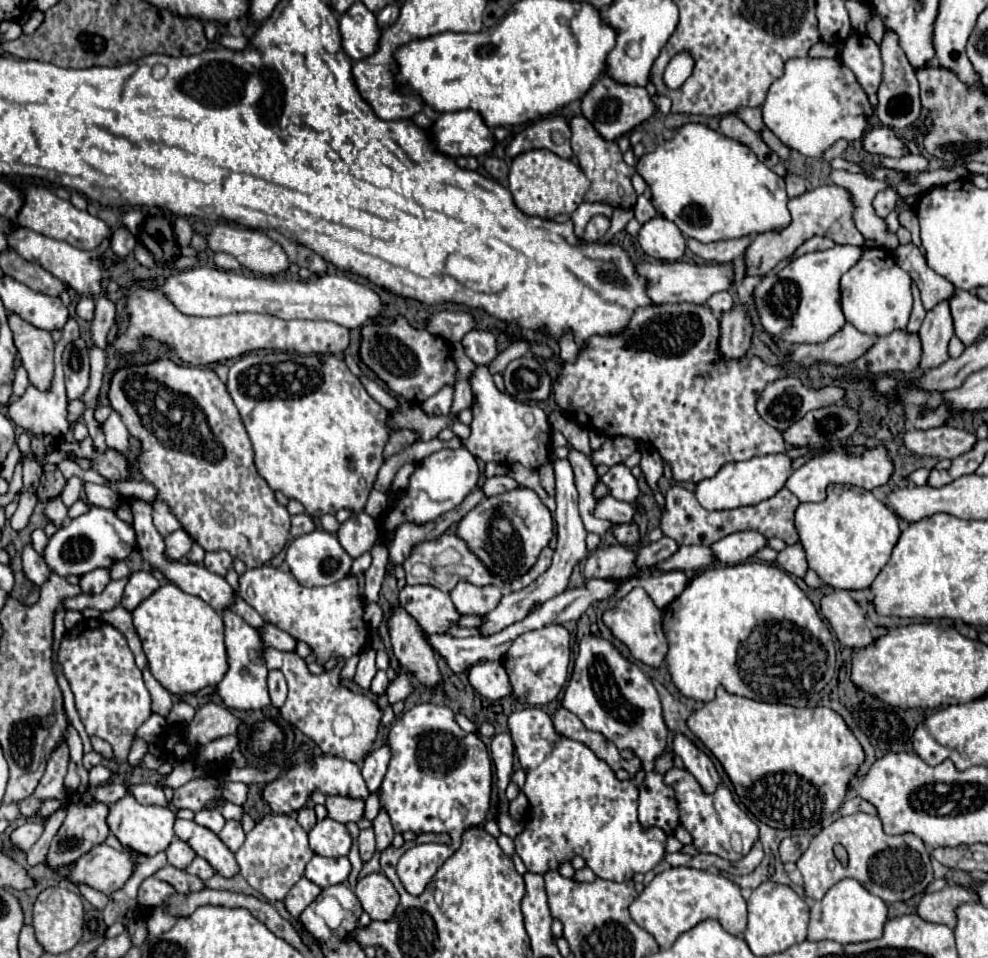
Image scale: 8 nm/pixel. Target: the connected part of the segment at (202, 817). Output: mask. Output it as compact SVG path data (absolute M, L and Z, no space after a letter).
M201 810L195 814L195 822L199 826L205 826L209 830L213 830L215 834L221 832L221 828L225 826L225 818L221 816L219 810Z

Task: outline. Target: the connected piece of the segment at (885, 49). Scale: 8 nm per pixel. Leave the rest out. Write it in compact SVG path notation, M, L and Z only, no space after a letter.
M887 32L881 42L881 60L883 60L883 80L879 86L879 104L877 104L877 116L881 124L891 128L907 128L921 116L921 98L919 98L919 82L915 76L915 68L909 64L905 52L901 50L897 36L893 32Z

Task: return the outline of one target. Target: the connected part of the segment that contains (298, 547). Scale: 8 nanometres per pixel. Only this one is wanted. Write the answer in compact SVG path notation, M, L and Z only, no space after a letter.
M313 530L305 536L291 540L285 558L291 574L297 578L301 586L327 586L351 574L353 558L343 550L339 538L327 530Z

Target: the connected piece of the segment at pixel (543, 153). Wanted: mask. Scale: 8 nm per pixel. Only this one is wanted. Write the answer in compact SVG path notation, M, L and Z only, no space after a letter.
M531 150L513 158L509 170L509 190L521 212L539 218L555 218L557 214L571 214L577 210L589 190L589 178L571 160L559 158L549 150Z

